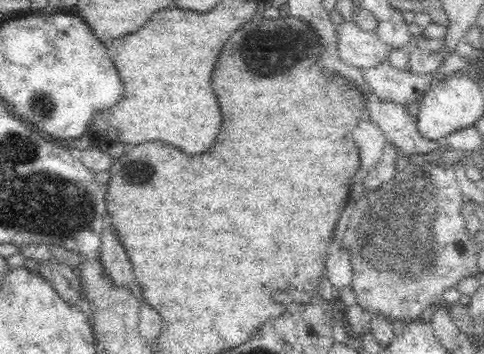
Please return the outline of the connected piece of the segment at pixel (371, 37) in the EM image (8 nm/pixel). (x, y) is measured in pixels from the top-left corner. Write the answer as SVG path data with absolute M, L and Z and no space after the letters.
M343 22L337 37L339 57L350 66L368 70L386 61L394 47L382 42L375 32L362 30L355 22Z

